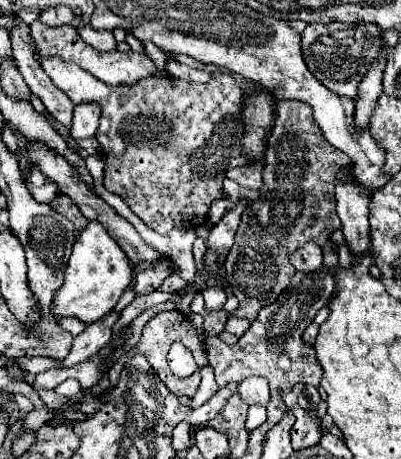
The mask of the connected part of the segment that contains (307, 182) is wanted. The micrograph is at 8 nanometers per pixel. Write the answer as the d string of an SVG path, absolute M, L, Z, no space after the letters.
M277 101L275 125L267 141L259 199L249 203L243 211L235 243L225 259L231 293L239 299L239 307L233 313L219 311L203 315L207 337L215 337L223 331L225 317L229 319L235 315L255 321L257 313L275 301L295 275L289 255L309 241L323 247L331 233L341 227L335 213L335 179L339 171L347 171L349 165L351 159L343 151L331 147L323 137L313 121L311 105L305 105L303 101Z

